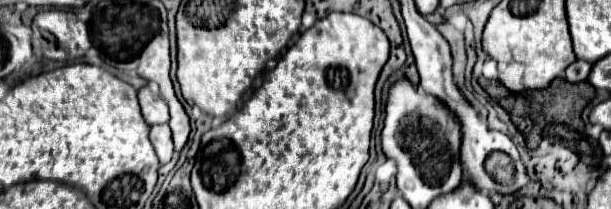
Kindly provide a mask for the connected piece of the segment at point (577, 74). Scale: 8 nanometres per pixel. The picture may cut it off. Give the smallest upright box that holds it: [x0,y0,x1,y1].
[565,61,591,83]

